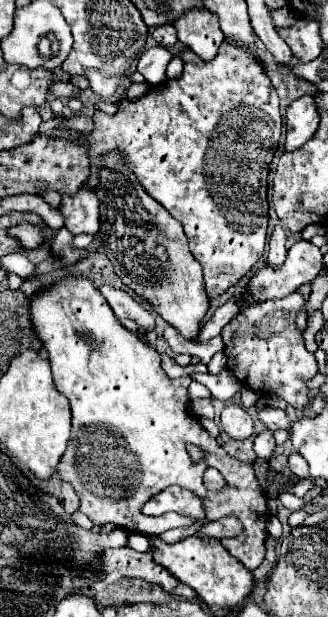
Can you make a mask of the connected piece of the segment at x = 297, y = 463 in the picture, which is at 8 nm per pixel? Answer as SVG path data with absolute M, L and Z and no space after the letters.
M292 453L292 455L288 457L288 467L290 467L290 471L292 471L296 477L300 477L300 479L308 477L308 463L306 463L306 459L304 459L302 455Z

